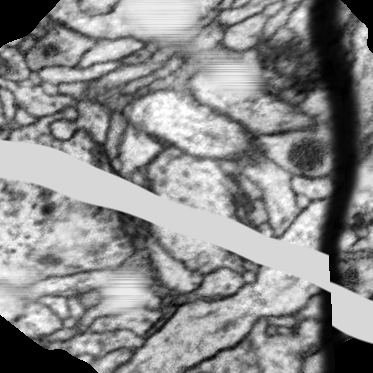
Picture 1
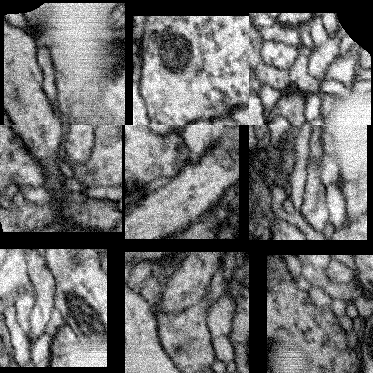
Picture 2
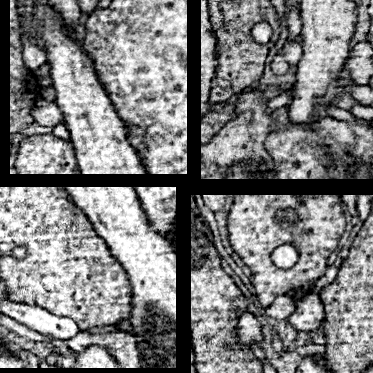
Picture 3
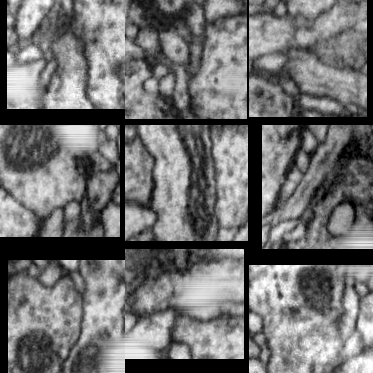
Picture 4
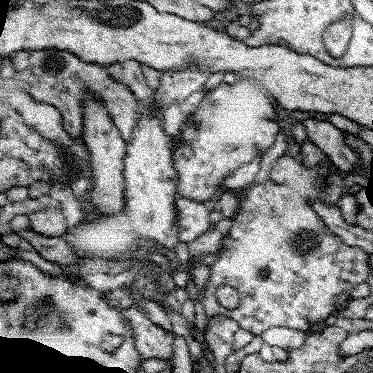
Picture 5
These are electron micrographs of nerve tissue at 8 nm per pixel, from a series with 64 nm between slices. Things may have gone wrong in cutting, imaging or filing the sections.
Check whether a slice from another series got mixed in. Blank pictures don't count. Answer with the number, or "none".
3

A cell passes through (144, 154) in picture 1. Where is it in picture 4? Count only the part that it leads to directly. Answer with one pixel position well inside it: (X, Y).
(153, 331)

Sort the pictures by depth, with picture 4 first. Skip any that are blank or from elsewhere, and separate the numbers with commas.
4, 2, 5, 1

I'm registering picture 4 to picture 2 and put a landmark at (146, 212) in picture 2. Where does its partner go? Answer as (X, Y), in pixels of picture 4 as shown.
(230, 289)

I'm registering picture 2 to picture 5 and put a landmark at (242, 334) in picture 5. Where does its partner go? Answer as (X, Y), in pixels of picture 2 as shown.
(273, 39)

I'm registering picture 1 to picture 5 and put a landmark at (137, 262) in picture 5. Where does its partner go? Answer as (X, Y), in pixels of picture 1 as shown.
(152, 75)

